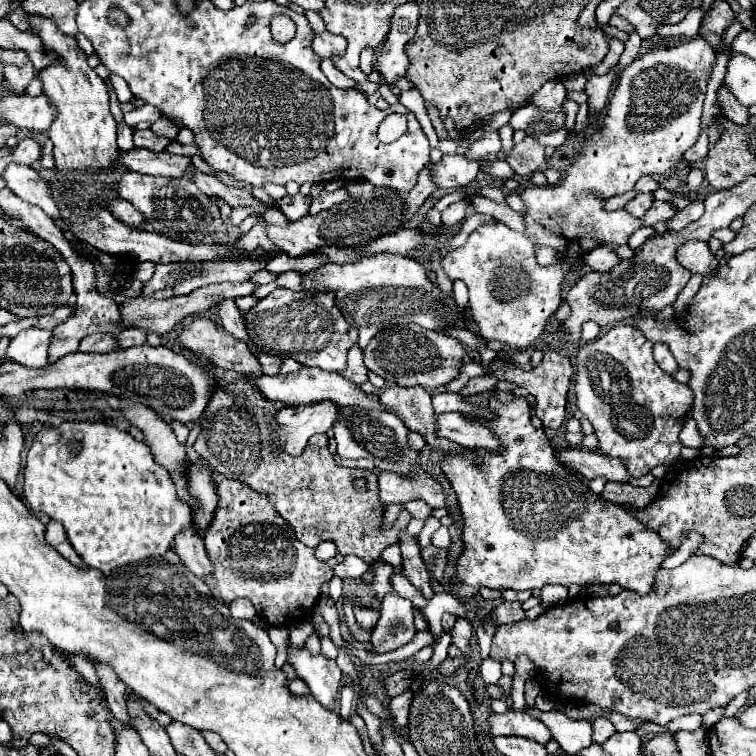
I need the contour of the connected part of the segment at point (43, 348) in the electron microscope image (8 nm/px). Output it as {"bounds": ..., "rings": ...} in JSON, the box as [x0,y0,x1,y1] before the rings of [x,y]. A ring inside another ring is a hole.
{"bounds":[2,329,52,369],"rings":[[[24,329],[20,331],[8,345],[2,363],[12,361],[22,367],[40,369],[46,367],[48,361],[48,343],[52,333],[40,329]]]}

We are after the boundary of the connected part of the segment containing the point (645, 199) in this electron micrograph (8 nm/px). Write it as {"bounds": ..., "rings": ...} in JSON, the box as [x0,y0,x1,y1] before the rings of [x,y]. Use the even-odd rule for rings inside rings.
{"bounds":[624,193,654,217],"rings":[[[638,193],[634,199],[630,199],[630,201],[624,205],[624,209],[626,209],[630,215],[640,217],[640,215],[644,215],[644,211],[648,211],[648,207],[652,205],[652,201],[654,201],[654,195],[652,195],[652,193]]]}

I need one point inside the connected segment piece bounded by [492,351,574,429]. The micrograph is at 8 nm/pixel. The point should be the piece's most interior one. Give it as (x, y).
(549, 382)

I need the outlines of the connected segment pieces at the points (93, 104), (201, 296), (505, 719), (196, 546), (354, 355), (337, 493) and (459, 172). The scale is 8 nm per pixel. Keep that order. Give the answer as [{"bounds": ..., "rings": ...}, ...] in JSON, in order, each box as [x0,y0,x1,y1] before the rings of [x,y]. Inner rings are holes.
[{"bounds":[28,15,116,171],"rings":[[[28,15],[30,31],[36,33],[46,53],[54,53],[56,61],[36,73],[42,79],[42,91],[56,109],[48,139],[54,143],[54,159],[60,171],[82,169],[98,171],[116,163],[116,121],[108,109],[108,87],[88,65],[88,55],[78,47],[76,39],[58,31],[58,27],[40,15]]]},{"bounds":[120,281,258,335],"rings":[[[242,281],[242,283],[216,283],[212,287],[196,289],[190,295],[180,295],[180,297],[170,297],[170,299],[154,299],[154,297],[138,295],[138,297],[132,297],[132,299],[126,299],[124,303],[120,303],[120,321],[126,329],[128,327],[138,327],[148,335],[150,333],[166,335],[184,317],[196,315],[196,313],[202,313],[202,311],[210,309],[212,299],[234,299],[234,297],[240,297],[240,295],[252,295],[256,291],[256,287],[258,287],[258,283],[254,285],[252,281]]]},{"bounds":[490,711,552,745],"rings":[[[508,711],[504,715],[492,715],[490,733],[492,735],[518,735],[518,737],[532,739],[540,745],[546,745],[552,739],[550,729],[542,721],[530,717],[528,713],[514,713],[514,711]]]},{"bounds":[174,529,214,579],"rings":[[[194,529],[184,531],[184,535],[176,537],[174,551],[178,553],[180,561],[198,577],[198,579],[208,579],[214,573],[214,567],[206,555],[204,541],[200,535],[196,535]]]},{"bounds":[342,345,368,385],"rings":[[[352,345],[352,349],[348,351],[348,367],[346,367],[346,371],[342,371],[342,375],[356,381],[358,385],[368,381],[368,369],[364,365],[364,349],[362,347]]]},{"bounds":[194,383,411,565],"rings":[[[230,383],[228,387],[222,389],[214,389],[208,405],[200,417],[200,435],[194,443],[196,453],[206,459],[206,463],[220,475],[228,477],[228,479],[236,479],[246,483],[248,487],[252,487],[258,493],[264,493],[272,499],[274,509],[280,513],[282,519],[286,519],[292,529],[296,531],[296,537],[310,547],[316,547],[320,541],[334,541],[340,549],[340,555],[356,555],[360,559],[364,559],[368,565],[376,563],[376,559],[380,557],[380,553],[390,545],[398,542],[398,534],[405,529],[411,520],[411,515],[406,509],[400,509],[396,523],[388,529],[382,531],[382,521],[386,517],[386,503],[380,499],[378,495],[378,475],[374,471],[366,471],[366,469],[358,469],[358,467],[342,467],[334,461],[332,453],[328,451],[328,435],[316,434],[310,437],[306,449],[302,451],[302,455],[294,457],[294,455],[284,455],[284,453],[276,453],[274,451],[274,443],[278,439],[278,435],[274,433],[274,429],[278,427],[276,423],[276,413],[280,409],[284,409],[286,405],[280,401],[270,401],[266,399],[256,387],[248,385],[248,395],[246,395],[246,385],[248,383]],[[356,477],[366,477],[368,479],[368,489],[366,491],[356,491],[352,481]]]},{"bounds":[430,155,481,189],"rings":[[[444,155],[438,163],[430,165],[430,177],[438,189],[466,187],[478,174],[481,168],[480,161],[468,161],[464,155]]]}]

